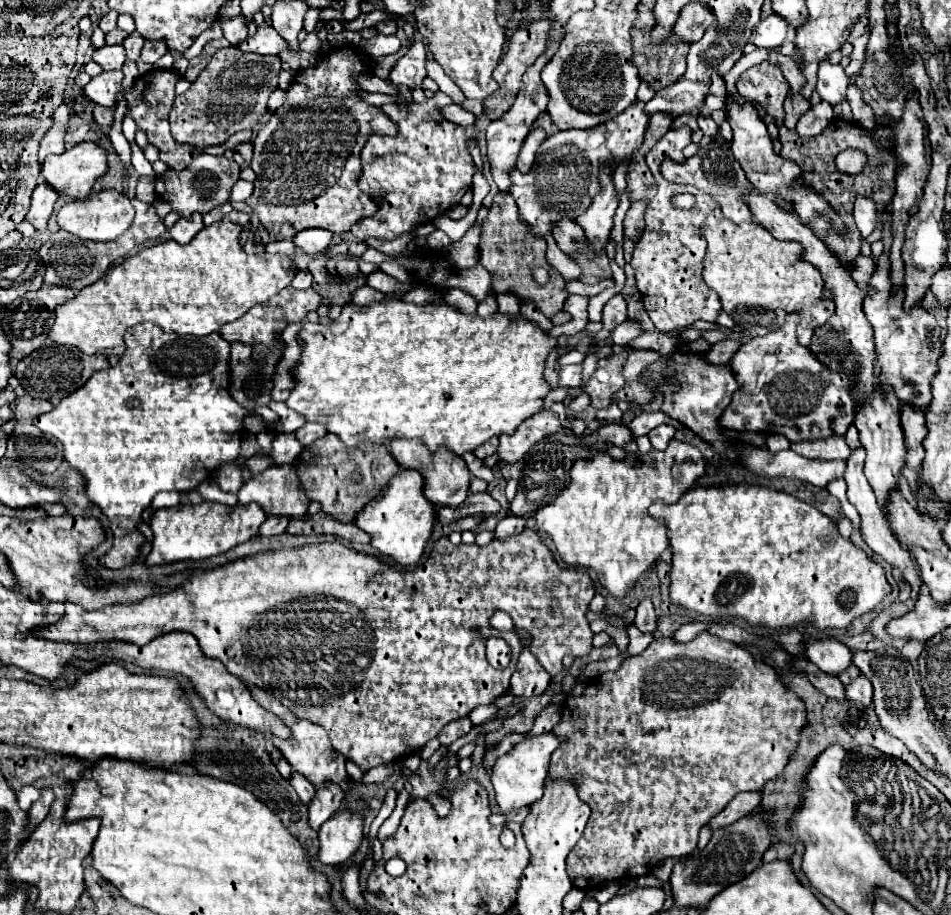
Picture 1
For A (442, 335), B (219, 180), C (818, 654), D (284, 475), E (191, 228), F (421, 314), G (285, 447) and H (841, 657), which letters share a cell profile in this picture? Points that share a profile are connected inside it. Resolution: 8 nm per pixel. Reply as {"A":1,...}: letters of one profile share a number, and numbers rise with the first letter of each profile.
{"A":1,"B":2,"C":3,"D":4,"E":5,"F":1,"G":6,"H":3}

